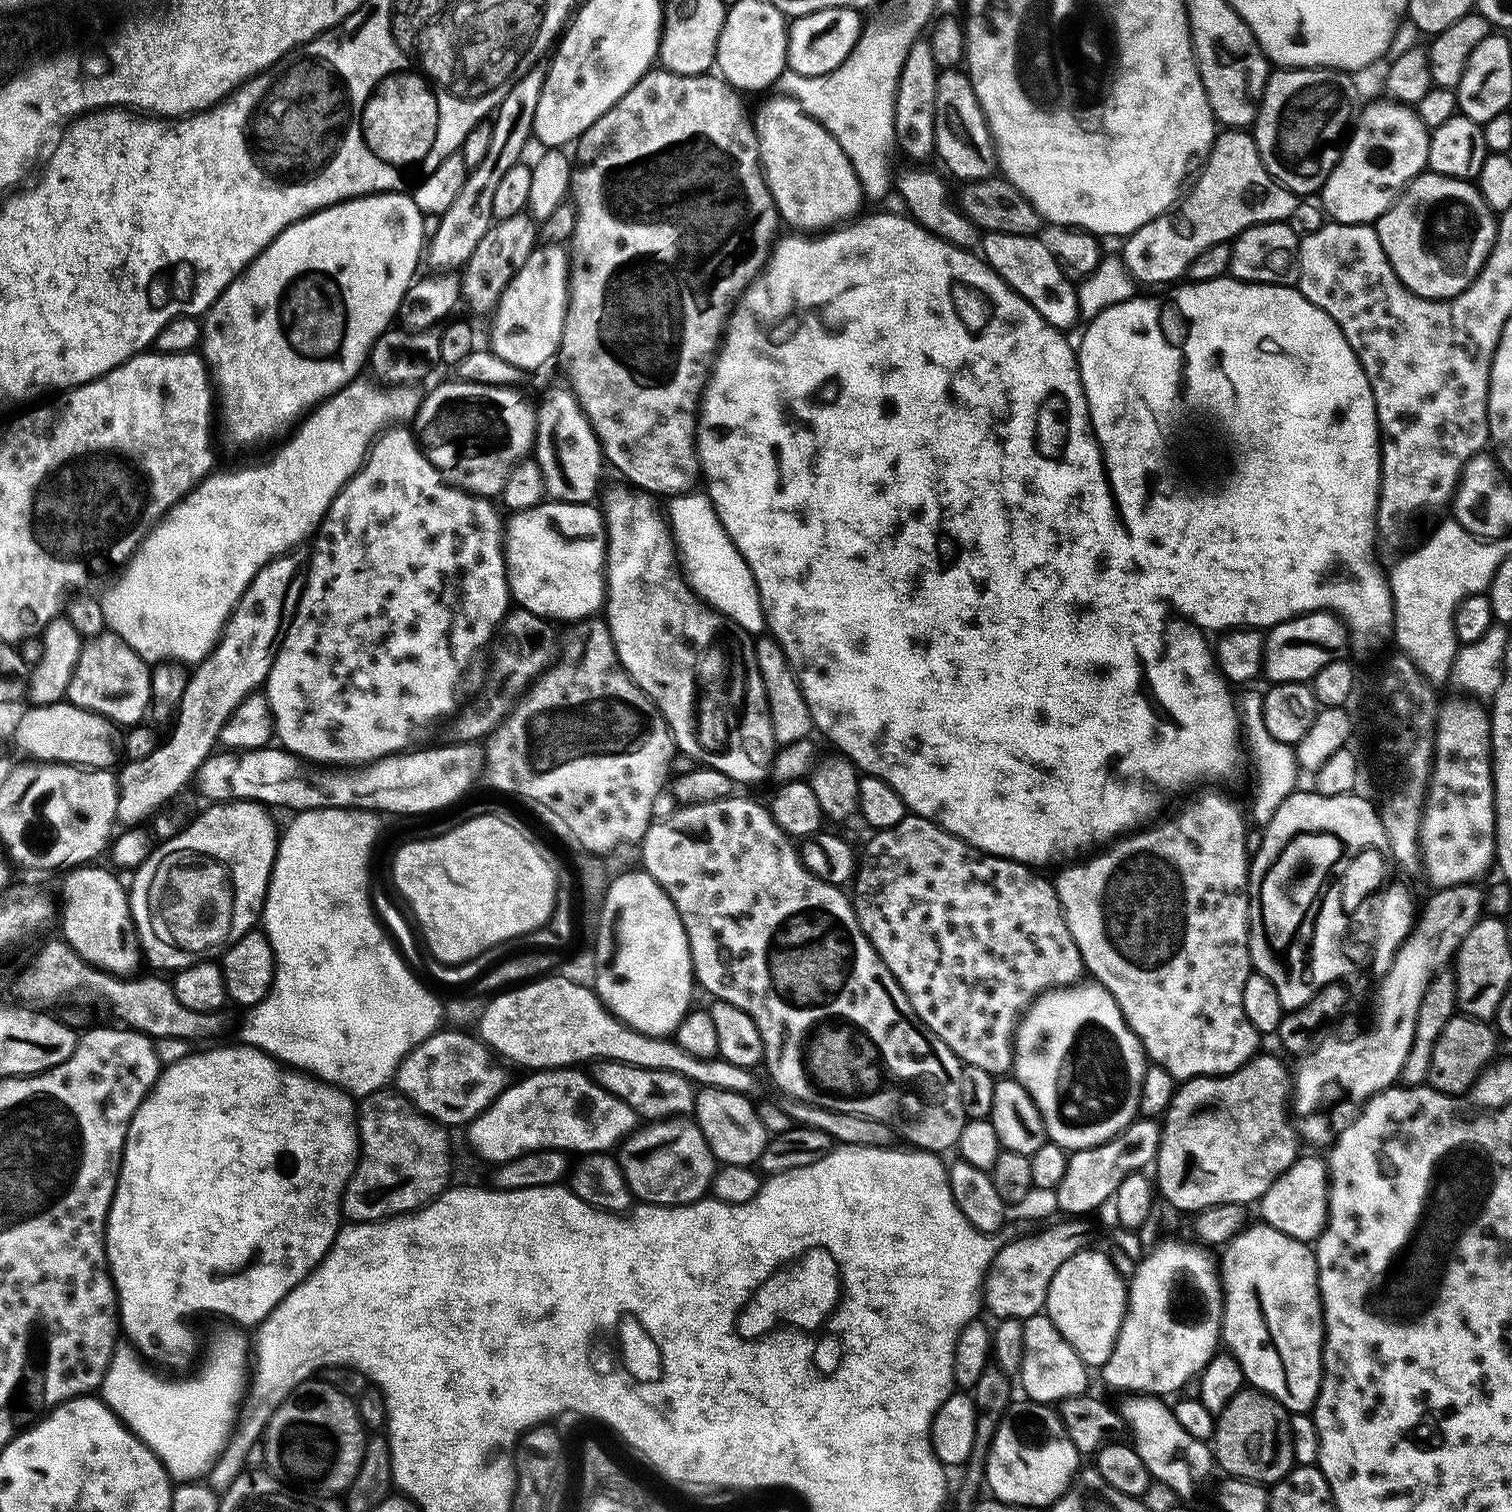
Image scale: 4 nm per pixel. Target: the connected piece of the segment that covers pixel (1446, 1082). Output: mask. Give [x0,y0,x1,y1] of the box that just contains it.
[1427,1014,1498,1096]

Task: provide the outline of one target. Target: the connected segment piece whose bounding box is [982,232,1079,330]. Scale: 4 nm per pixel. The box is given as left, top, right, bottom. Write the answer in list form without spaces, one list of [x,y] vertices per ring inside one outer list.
[[[984,232],[983,248],[982,256],[988,267],[995,270],[1017,294],[1026,298],[1026,302],[1030,302],[1030,306],[1034,306],[1034,310],[1038,310],[1038,314],[1046,318],[1046,322],[1050,322],[1055,328],[1061,330],[1068,330],[1072,323],[1077,323],[1079,315],[1077,285],[1070,279],[1069,273],[1060,267],[1054,254],[1046,250],[1039,235],[1023,236],[1005,232]]]

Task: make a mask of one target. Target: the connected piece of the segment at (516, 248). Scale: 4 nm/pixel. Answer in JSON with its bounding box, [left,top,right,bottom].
[460,211,538,318]

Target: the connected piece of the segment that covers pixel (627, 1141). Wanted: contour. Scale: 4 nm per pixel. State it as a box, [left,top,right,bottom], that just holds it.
[618,1118,718,1204]

